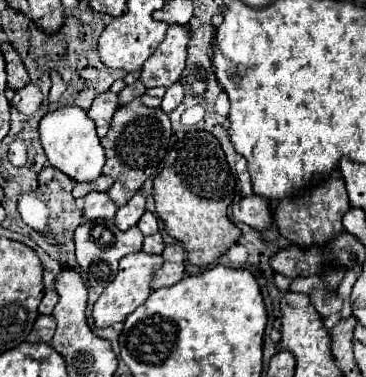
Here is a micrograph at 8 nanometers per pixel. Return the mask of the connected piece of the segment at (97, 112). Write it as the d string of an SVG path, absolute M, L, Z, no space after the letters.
M111 91L101 93L99 97L93 99L87 115L95 121L95 125L97 125L97 135L99 135L99 137L105 137L105 133L109 131L111 117L113 117L113 113L115 113L117 107L119 107L117 95L111 93Z

